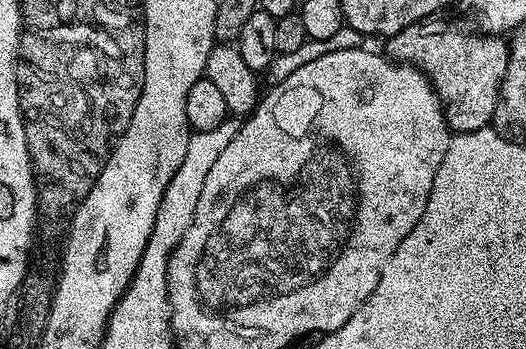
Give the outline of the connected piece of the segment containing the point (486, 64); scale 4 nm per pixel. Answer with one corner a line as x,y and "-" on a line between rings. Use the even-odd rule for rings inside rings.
429,18
399,30
384,41
384,55
390,60
410,64
428,78
433,92
441,99
441,109
450,133
474,132
493,123
501,83
509,61
509,45
500,35
464,32
452,28
441,18

